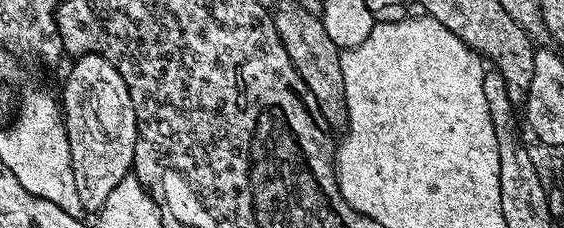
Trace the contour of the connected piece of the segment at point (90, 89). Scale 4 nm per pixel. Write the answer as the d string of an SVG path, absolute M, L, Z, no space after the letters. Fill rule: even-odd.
M82 54L76 59L77 62L69 70L69 75L65 78L65 87L59 93L59 105L63 111L65 120L65 131L67 132L67 140L69 141L69 151L71 152L71 168L75 172L75 192L79 192L79 200L81 201L82 211L100 212L107 201L107 196L114 192L123 179L130 177L133 168L133 153L135 152L135 144L137 143L137 117L135 116L135 104L131 104L131 92L127 92L127 84L123 80L123 76L116 70L111 63L103 56L98 54Z

